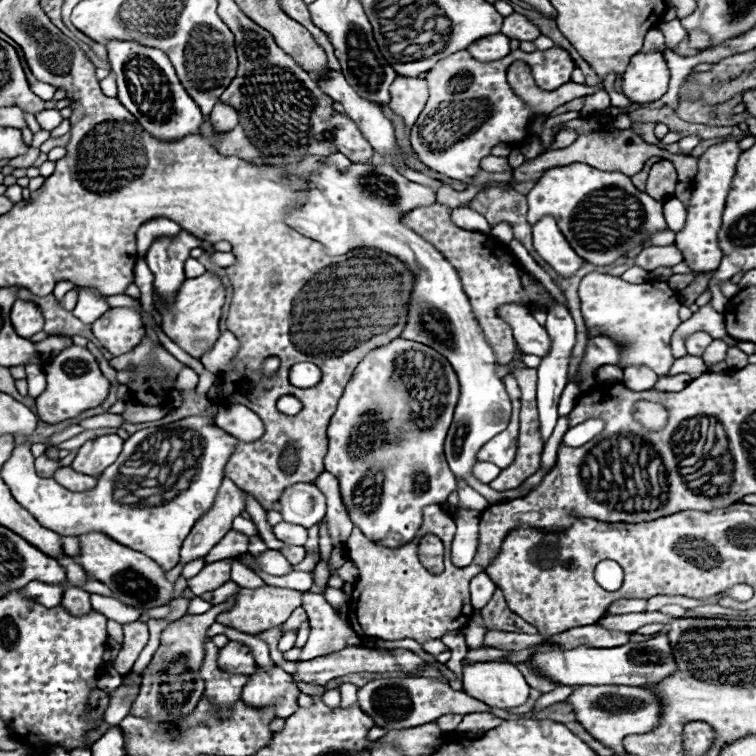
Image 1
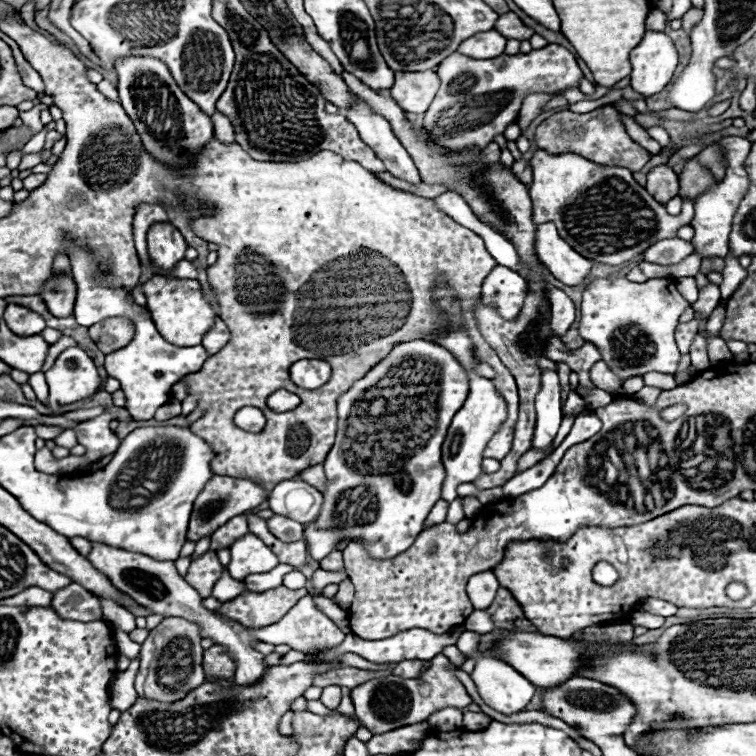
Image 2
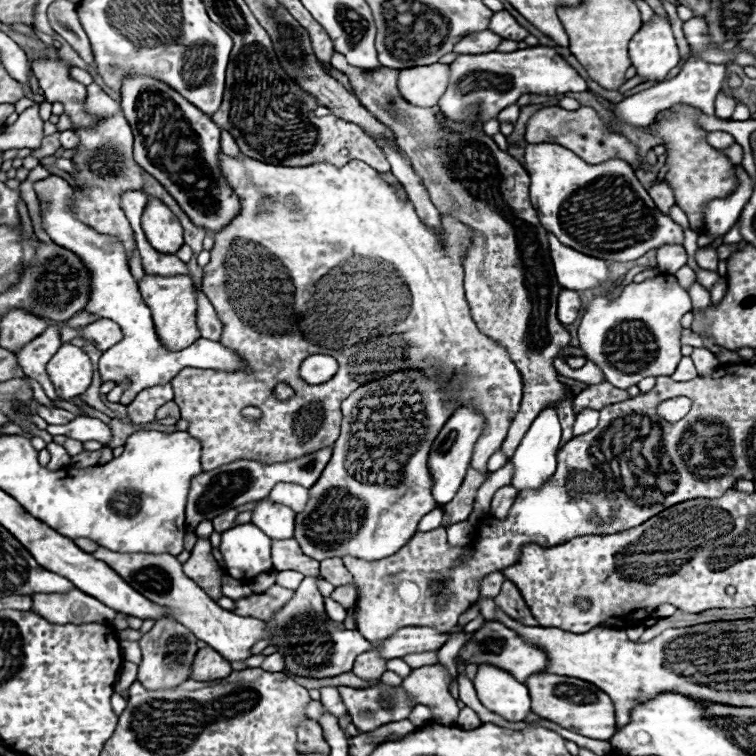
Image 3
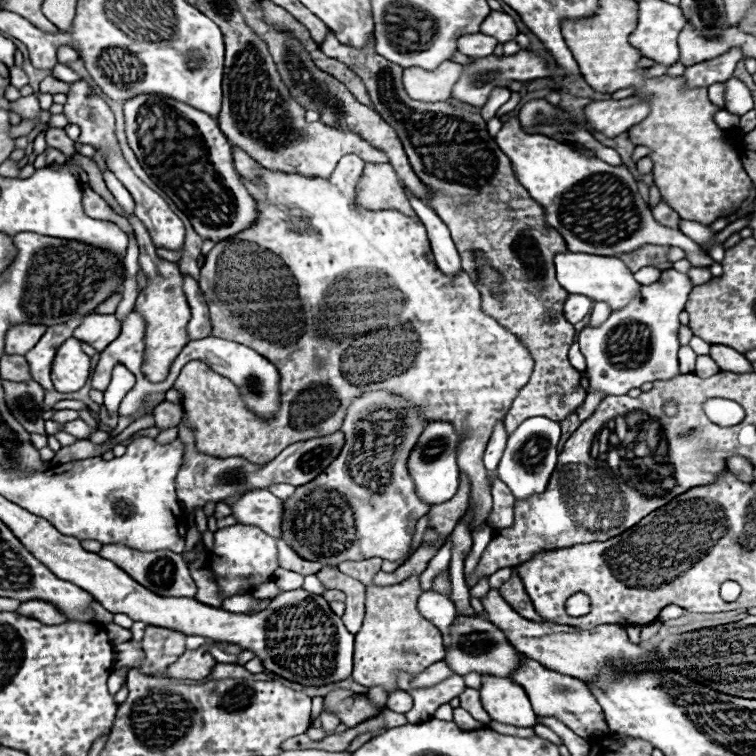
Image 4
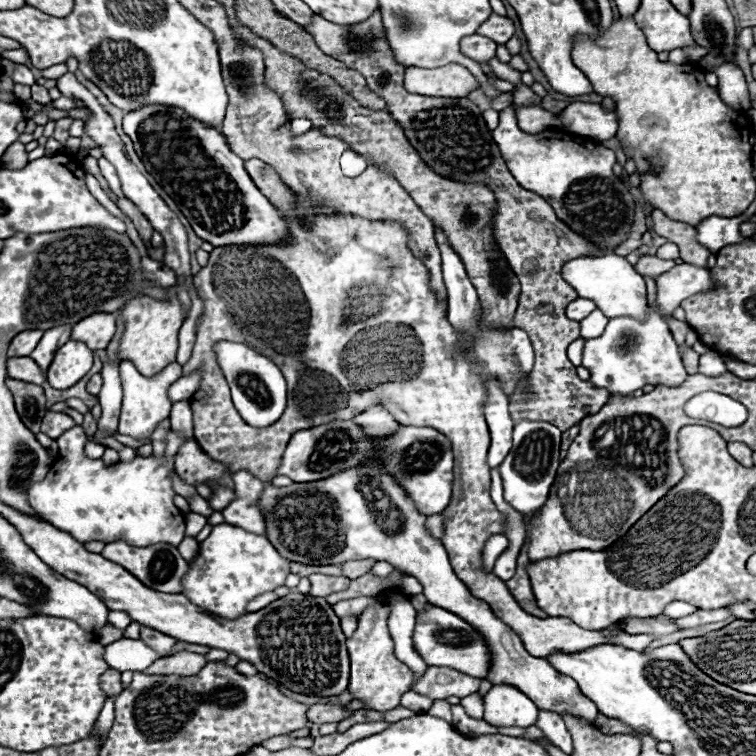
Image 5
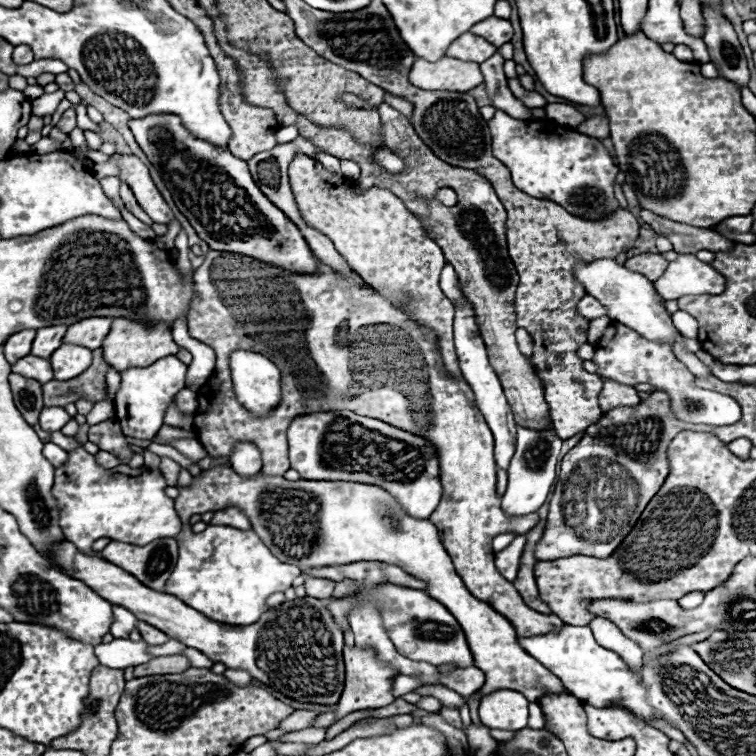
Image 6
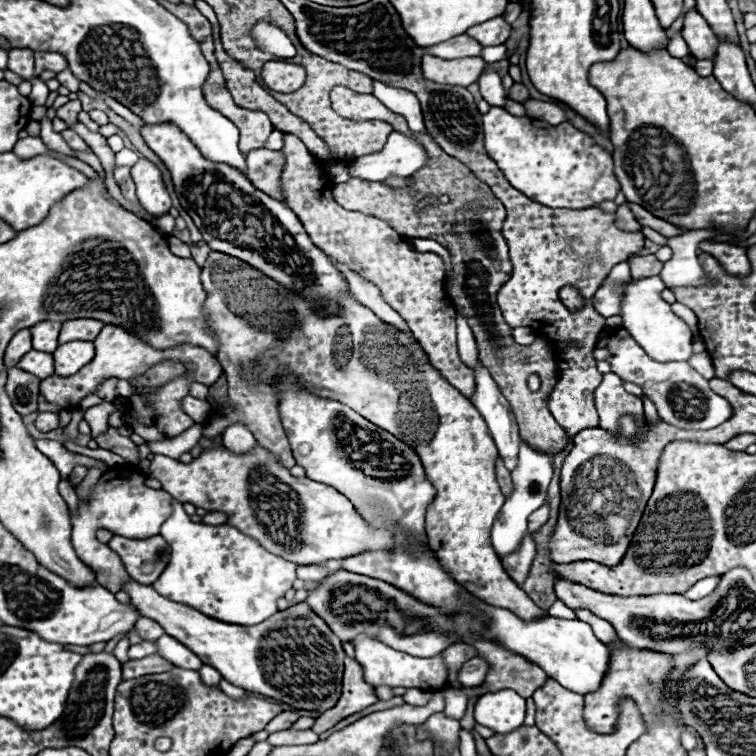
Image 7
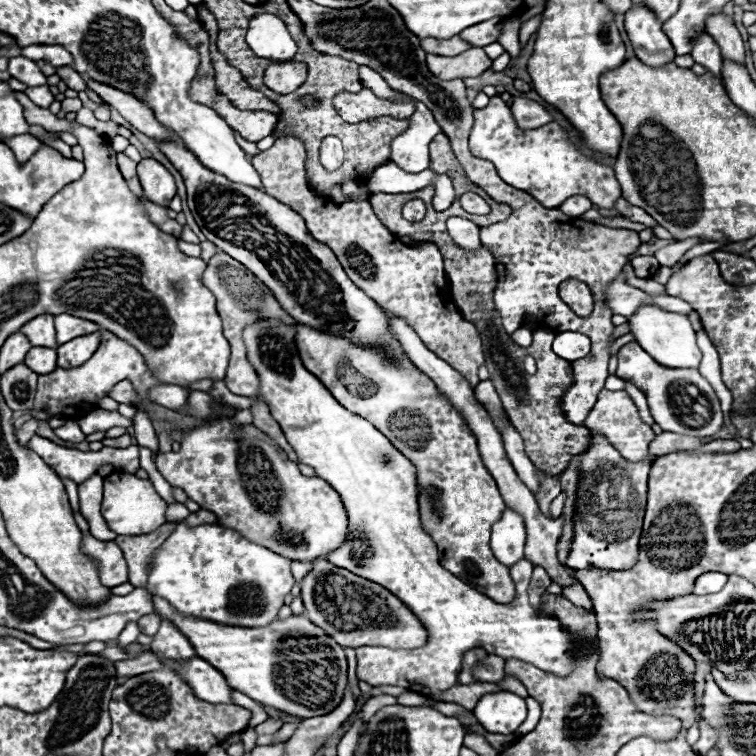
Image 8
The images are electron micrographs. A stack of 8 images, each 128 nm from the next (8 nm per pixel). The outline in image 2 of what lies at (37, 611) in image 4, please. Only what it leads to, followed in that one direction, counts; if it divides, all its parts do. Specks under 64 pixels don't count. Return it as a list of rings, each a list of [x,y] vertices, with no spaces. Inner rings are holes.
[[[70,584],[64,590],[58,590],[52,598],[52,608],[66,620],[92,622],[102,618],[100,602],[80,584]]]

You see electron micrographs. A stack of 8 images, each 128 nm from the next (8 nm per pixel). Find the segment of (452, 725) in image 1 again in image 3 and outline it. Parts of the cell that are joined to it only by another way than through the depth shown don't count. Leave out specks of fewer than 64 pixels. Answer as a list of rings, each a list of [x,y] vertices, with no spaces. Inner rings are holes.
[[[434,664],[434,666],[422,666],[418,670],[412,670],[404,678],[402,688],[406,688],[406,692],[412,696],[414,702],[430,706],[432,712],[430,722],[452,726],[456,724],[460,708],[456,706],[456,700],[448,692],[448,682],[450,676],[446,674],[446,670]]]

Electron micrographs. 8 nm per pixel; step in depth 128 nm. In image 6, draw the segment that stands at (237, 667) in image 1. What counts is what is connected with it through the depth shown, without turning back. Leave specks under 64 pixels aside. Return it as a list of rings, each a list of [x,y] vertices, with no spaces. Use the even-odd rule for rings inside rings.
[[[182,654],[176,656],[158,656],[146,664],[140,664],[134,668],[134,676],[152,676],[152,674],[178,674],[190,668],[190,662],[182,658]]]

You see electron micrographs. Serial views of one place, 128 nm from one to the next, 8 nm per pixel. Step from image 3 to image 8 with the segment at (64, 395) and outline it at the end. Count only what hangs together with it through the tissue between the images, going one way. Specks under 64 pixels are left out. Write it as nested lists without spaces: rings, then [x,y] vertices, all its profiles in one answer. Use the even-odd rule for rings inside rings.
[[[100,332],[74,338],[62,346],[58,346],[58,366],[60,368],[78,368],[82,362],[86,362],[100,344]]]

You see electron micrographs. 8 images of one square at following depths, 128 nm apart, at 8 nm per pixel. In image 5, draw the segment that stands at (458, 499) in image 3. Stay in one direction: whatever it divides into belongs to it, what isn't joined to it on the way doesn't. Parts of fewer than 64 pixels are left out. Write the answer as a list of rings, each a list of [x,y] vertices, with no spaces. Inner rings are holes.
[[[432,514],[426,518],[426,530],[430,536],[434,536],[438,542],[442,542],[444,536],[444,516],[442,514]],[[394,570],[387,579],[378,578],[378,576],[374,576],[374,574],[367,573],[360,578],[351,580],[346,592],[333,593],[326,598],[326,601],[330,605],[334,605],[341,600],[358,598],[358,596],[376,596],[376,594],[382,592],[385,588],[398,586],[398,582],[400,582],[404,576],[408,576],[408,574],[404,574],[404,572],[400,572],[400,570]]]

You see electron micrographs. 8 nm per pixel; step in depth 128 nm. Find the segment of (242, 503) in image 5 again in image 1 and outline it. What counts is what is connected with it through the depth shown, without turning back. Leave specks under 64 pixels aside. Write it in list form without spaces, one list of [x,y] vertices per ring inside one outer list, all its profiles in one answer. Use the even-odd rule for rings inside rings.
[[[280,522],[272,530],[274,530],[274,536],[286,544],[292,544],[292,546],[304,546],[306,544],[306,528],[304,526]]]

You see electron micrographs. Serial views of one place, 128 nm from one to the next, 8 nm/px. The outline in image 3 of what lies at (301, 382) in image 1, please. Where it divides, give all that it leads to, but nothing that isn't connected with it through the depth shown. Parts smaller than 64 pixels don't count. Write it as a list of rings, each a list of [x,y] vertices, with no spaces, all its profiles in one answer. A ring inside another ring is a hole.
[[[312,354],[300,364],[300,378],[308,384],[328,382],[338,370],[338,362],[326,354]]]

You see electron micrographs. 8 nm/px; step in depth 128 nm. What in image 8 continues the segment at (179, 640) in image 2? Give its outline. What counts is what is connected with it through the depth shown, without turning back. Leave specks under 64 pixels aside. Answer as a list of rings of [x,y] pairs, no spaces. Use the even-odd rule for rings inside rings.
[[[146,614],[138,620],[138,626],[140,626],[140,632],[146,634],[146,636],[154,636],[158,632],[158,626],[160,626],[162,618],[156,616],[156,614]]]

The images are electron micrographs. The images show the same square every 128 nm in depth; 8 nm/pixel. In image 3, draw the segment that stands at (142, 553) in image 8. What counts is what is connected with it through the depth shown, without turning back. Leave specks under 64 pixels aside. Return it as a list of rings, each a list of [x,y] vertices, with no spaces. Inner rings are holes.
[[[98,546],[92,554],[94,558],[106,562],[114,572],[118,572],[118,576],[122,576],[130,586],[134,586],[134,590],[138,590],[144,598],[152,600],[154,604],[166,606],[166,610],[170,610],[170,616],[174,620],[190,628],[198,640],[206,642],[208,646],[214,646],[214,650],[218,650],[232,664],[234,670],[246,670],[248,666],[244,664],[244,660],[252,656],[250,648],[258,640],[266,640],[266,636],[270,636],[266,630],[266,622],[248,616],[238,616],[234,612],[220,608],[206,592],[200,590],[198,584],[194,584],[188,576],[184,576],[182,564],[172,554],[142,554],[142,552],[124,554],[124,552],[112,552],[102,546]]]

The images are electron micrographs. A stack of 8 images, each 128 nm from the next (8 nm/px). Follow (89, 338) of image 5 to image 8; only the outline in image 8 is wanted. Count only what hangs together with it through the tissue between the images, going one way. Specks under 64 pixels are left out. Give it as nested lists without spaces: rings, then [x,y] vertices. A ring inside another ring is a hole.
[[[70,314],[56,316],[56,340],[58,340],[58,344],[70,342],[70,338],[78,338],[82,334],[94,334],[98,330],[102,330],[102,328],[96,322],[76,318]]]

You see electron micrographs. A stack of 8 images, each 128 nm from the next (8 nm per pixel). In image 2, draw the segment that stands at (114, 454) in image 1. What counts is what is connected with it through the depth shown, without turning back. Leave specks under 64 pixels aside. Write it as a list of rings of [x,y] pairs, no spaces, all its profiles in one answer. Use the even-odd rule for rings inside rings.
[[[103,413],[102,416],[92,418],[88,422],[82,422],[74,428],[74,432],[78,436],[78,442],[86,448],[86,454],[84,454],[86,462],[96,462],[96,460],[100,460],[104,456],[110,456],[118,450],[120,440],[108,428],[108,424],[117,419],[117,416],[111,415],[113,417],[109,413]]]

